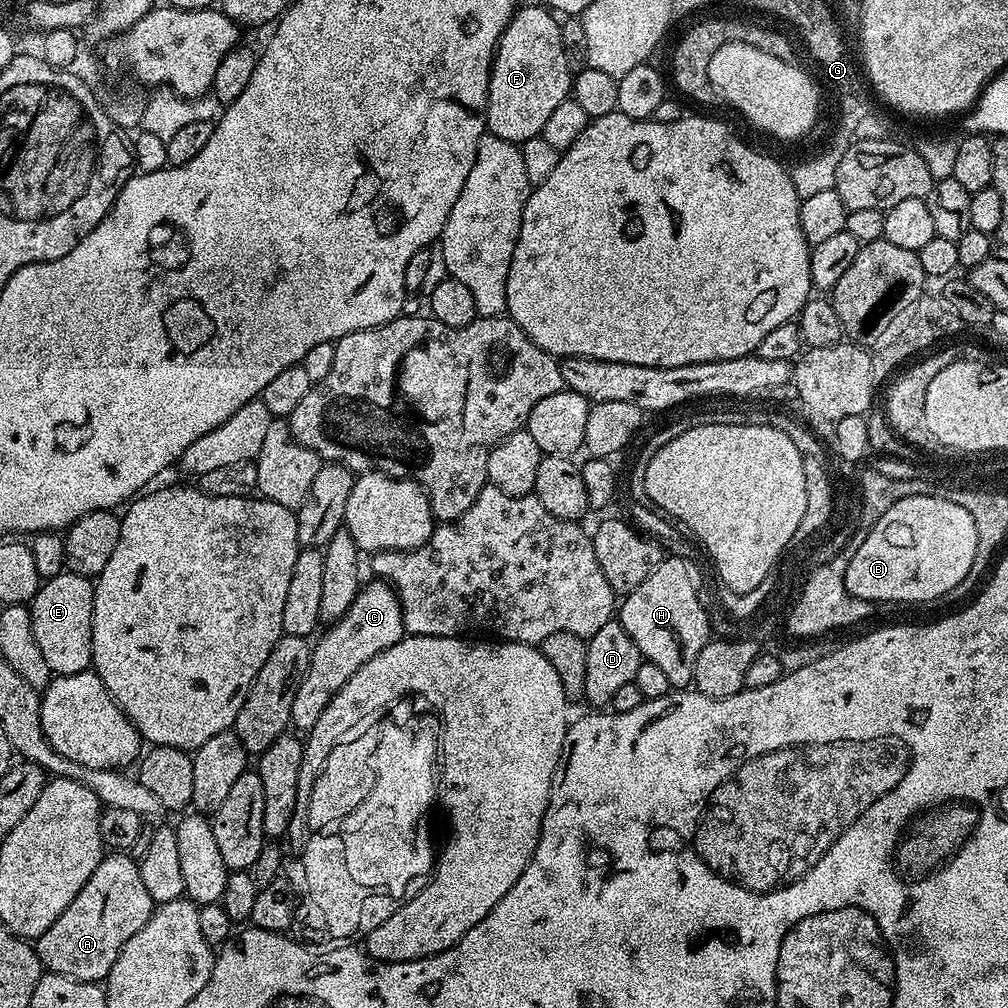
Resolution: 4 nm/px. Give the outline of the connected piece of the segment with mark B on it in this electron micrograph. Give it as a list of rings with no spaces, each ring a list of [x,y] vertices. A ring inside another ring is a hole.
[[[916,496],[904,498],[890,506],[890,510],[878,518],[874,530],[866,534],[866,542],[857,547],[854,558],[850,558],[850,566],[846,566],[846,590],[852,596],[857,596],[863,600],[871,602],[873,605],[879,604],[924,604],[927,600],[936,600],[939,596],[944,596],[947,592],[955,593],[959,589],[961,582],[970,573],[971,567],[974,566],[975,556],[978,554],[978,530],[975,529],[974,518],[969,510],[964,510],[962,506],[954,502],[946,501],[944,498]]]

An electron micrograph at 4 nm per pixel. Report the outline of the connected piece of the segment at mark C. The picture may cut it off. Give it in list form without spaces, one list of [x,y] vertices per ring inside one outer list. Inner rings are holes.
[[[379,578],[371,582],[373,584],[365,583],[361,587],[354,602],[350,602],[350,610],[346,610],[342,618],[331,621],[325,627],[328,629],[315,637],[306,678],[302,678],[298,694],[294,694],[291,727],[297,733],[307,734],[314,722],[318,722],[322,710],[330,706],[330,698],[334,698],[334,694],[338,694],[338,690],[342,690],[342,686],[346,686],[350,678],[358,674],[358,670],[362,670],[370,658],[374,658],[374,654],[387,652],[390,646],[394,646],[394,642],[403,640],[406,635],[396,589]]]

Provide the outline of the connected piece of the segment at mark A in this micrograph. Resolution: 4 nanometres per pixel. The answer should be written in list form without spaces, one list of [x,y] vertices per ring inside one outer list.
[[[128,854],[105,855],[104,859],[98,862],[94,874],[90,874],[86,886],[78,890],[78,898],[74,898],[74,902],[70,902],[70,906],[66,906],[66,910],[62,910],[62,914],[54,918],[54,926],[50,926],[50,930],[46,930],[46,934],[42,934],[34,942],[40,963],[47,971],[57,972],[75,980],[91,984],[103,982],[108,979],[114,962],[118,962],[122,946],[126,946],[126,942],[130,942],[130,938],[134,938],[134,934],[138,934],[138,930],[146,926],[153,911],[152,899],[142,883],[139,863]]]

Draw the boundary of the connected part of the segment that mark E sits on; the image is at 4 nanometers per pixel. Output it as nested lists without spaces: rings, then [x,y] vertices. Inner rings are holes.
[[[62,571],[54,578],[43,581],[36,597],[30,602],[34,638],[42,649],[42,658],[50,665],[50,670],[56,676],[69,676],[79,672],[89,671],[92,662],[92,611],[94,610],[93,581],[87,576],[76,572]]]

